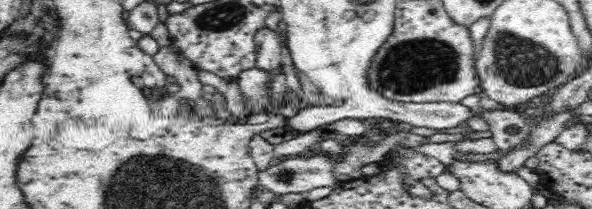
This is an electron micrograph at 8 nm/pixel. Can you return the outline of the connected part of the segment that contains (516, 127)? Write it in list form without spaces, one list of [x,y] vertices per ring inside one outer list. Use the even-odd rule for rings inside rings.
[[[496,108],[492,111],[483,110],[480,117],[486,121],[495,142],[496,149],[490,152],[456,152],[457,160],[481,160],[481,162],[498,162],[505,150],[525,142],[531,125],[524,118],[506,108]]]

